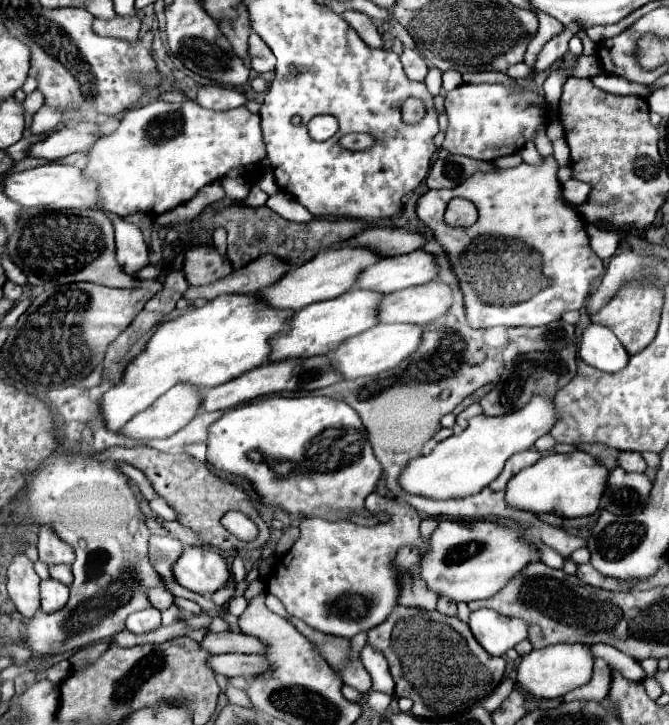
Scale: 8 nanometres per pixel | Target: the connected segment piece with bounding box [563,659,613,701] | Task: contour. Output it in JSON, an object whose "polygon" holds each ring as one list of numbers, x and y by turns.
{"polygon":[[595,659,595,669,593,669,591,681,575,691,569,691,563,697,563,701,601,701,609,695,611,679,613,679,611,667,603,659]]}

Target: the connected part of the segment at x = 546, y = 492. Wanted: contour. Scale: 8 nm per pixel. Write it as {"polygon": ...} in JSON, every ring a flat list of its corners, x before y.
{"polygon":[[585,451,573,453,549,453,541,457,535,465,519,471,507,485,507,501,515,509,525,509,531,513,553,511,561,517,585,517,599,509,599,499,603,497,603,487,607,485,607,475,611,471,603,467,593,455]]}

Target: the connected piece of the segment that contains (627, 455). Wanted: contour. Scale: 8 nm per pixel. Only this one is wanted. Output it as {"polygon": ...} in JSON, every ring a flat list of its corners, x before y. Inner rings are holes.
{"polygon":[[621,451,617,455,617,463,619,467,623,467,625,471,637,471,637,473,643,473,647,469,647,463,643,459,641,453,631,453,631,451]]}

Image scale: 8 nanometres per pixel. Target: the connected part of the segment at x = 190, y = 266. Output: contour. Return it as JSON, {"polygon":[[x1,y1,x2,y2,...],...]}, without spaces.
{"polygon":[[209,245,187,247,183,255,183,273,189,285,207,285,217,279,223,279,233,271,229,259,219,255,219,251]]}

